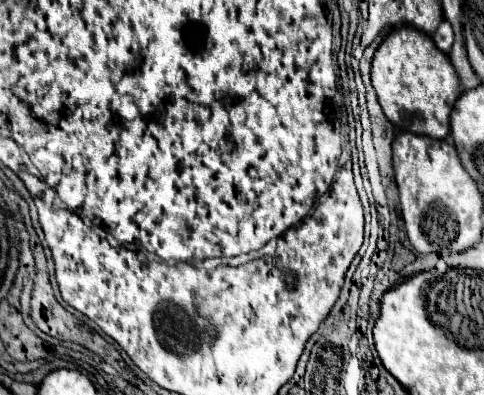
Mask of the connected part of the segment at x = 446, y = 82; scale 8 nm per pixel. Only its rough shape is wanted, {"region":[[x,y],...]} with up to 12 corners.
{"region":[[426,32],[378,46],[372,86],[398,128],[444,140],[460,82]]}

